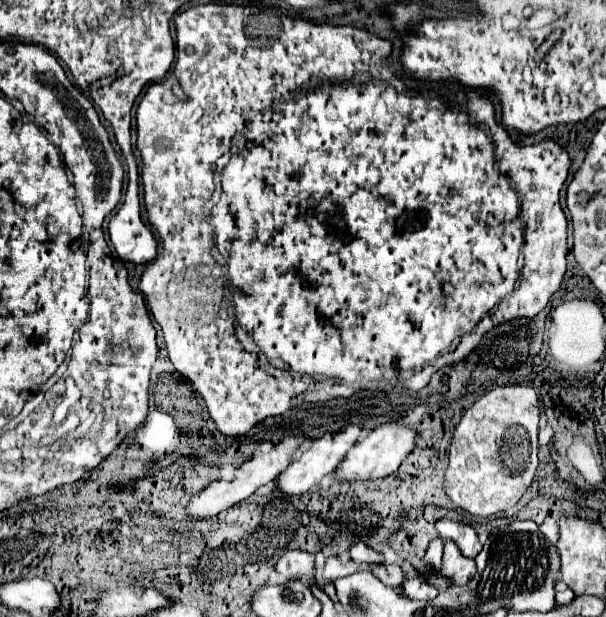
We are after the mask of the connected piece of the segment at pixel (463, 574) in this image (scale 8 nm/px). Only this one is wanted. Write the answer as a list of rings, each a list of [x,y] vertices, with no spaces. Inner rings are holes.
[[[447,541],[443,549],[443,565],[439,569],[439,575],[449,577],[455,585],[465,585],[475,571],[477,571],[475,561],[461,557],[461,551],[457,549],[457,545],[453,541]]]

